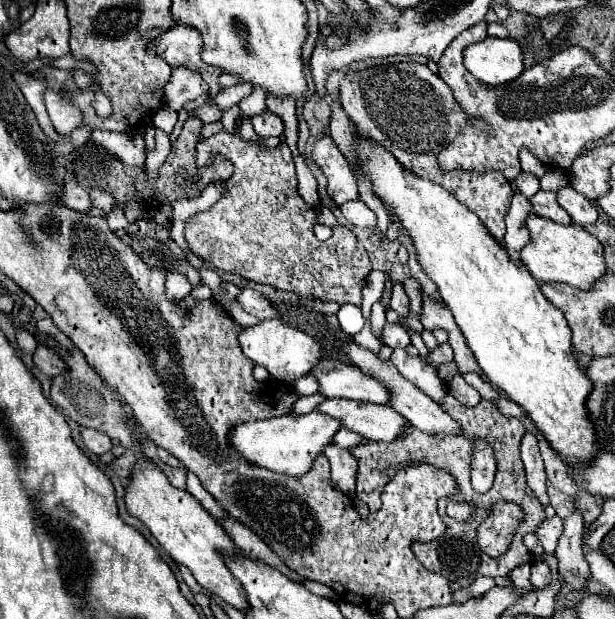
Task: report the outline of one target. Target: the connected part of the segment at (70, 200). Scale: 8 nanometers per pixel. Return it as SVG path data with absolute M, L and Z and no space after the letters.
M70 181L64 185L64 191L60 195L60 201L74 209L74 211L80 211L80 213L88 213L92 209L92 201L90 201L90 193L86 187L82 187L80 183L76 181Z

